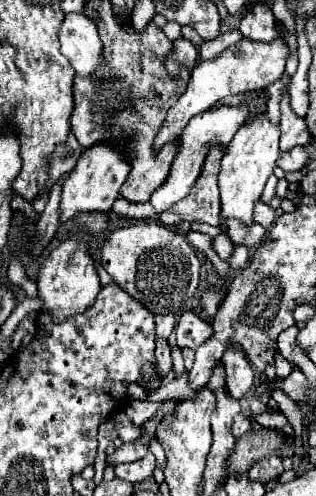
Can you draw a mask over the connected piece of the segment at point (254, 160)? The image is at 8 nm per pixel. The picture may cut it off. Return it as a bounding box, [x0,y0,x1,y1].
[219,114,281,224]

